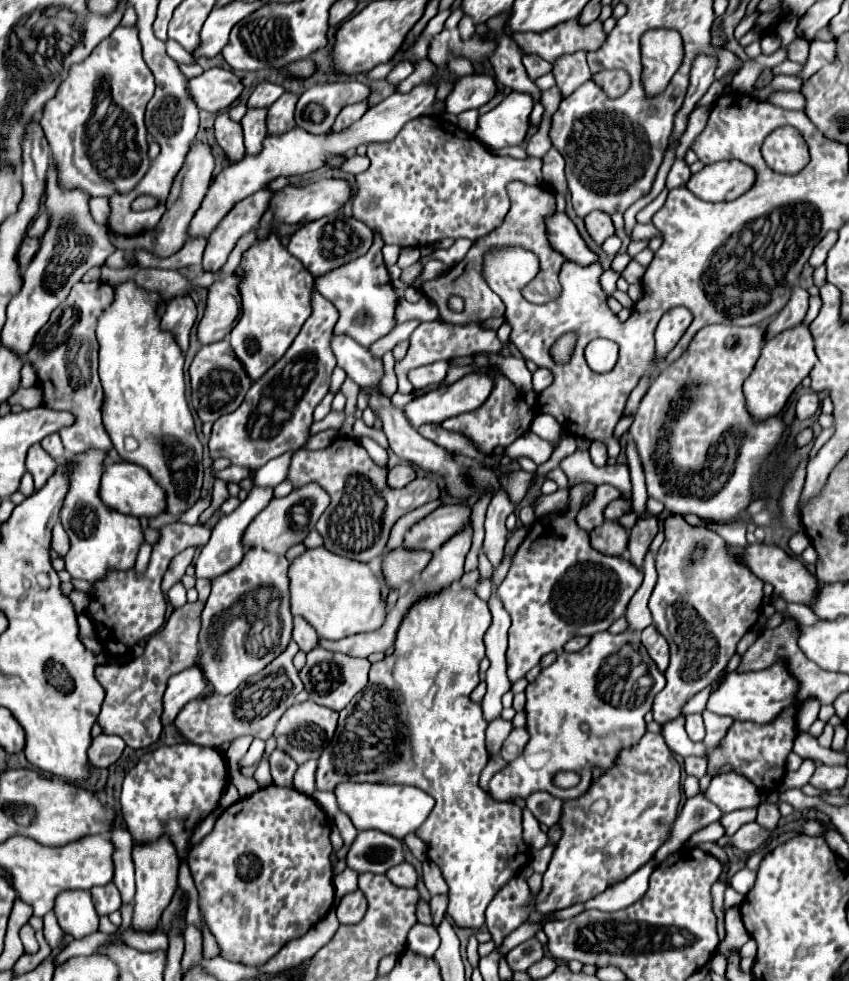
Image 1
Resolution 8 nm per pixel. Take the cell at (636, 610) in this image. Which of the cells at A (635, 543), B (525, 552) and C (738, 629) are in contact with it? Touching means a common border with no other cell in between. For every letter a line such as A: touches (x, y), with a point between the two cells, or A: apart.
A: touches (643, 560)
B: touches (635, 592)
C: touches (653, 590)

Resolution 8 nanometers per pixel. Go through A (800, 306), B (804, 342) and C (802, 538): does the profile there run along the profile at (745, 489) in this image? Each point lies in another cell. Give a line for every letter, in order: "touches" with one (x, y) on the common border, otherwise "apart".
A: touches (764, 332)
B: touches (744, 395)
C: apart

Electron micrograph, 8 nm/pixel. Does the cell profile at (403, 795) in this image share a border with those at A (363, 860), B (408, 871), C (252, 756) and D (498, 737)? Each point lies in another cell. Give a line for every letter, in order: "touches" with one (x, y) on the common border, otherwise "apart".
A: touches (381, 831)
B: apart
C: apart
D: apart

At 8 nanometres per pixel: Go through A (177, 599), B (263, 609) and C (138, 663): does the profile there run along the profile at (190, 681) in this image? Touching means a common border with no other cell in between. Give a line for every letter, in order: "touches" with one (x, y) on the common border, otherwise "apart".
A: apart
B: touches (203, 674)
C: touches (165, 690)

